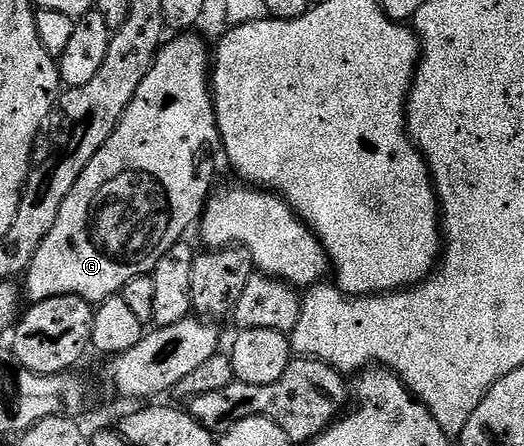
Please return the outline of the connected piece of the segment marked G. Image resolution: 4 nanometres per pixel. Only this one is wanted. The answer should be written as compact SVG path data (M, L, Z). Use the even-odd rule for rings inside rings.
M195 31L180 32L178 35L172 36L175 37L172 41L170 38L160 48L149 75L145 75L145 79L141 79L141 87L137 87L137 95L133 95L125 115L113 131L113 135L109 135L109 139L101 147L101 151L97 151L97 155L93 155L89 167L85 167L85 171L81 171L81 179L77 179L73 191L69 191L69 199L65 199L65 203L61 203L61 215L57 215L57 223L53 223L53 231L49 231L45 243L41 243L37 255L33 255L33 263L27 268L25 274L25 282L27 281L25 293L26 296L27 293L31 296L32 302L44 301L50 297L60 297L68 293L74 297L98 303L122 294L125 283L129 283L129 279L137 279L154 273L161 255L165 255L165 251L169 251L169 247L184 240L188 236L187 228L191 224L194 226L202 218L205 202L213 192L211 184L215 181L215 168L218 167L219 161L221 165L223 140L219 137L219 124L215 118L215 103L211 92L213 53L209 45L207 49L206 43L197 34L198 32Z

